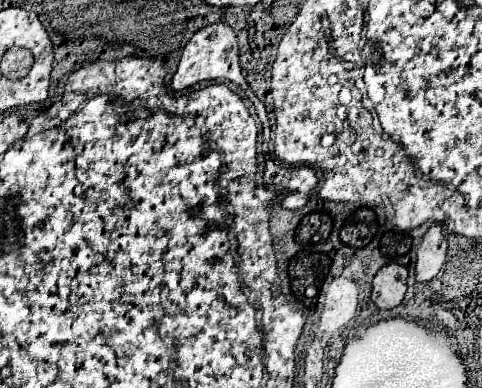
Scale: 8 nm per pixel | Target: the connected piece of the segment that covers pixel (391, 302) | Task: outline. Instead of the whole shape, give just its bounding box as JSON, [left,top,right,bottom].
[370,263,408,309]

